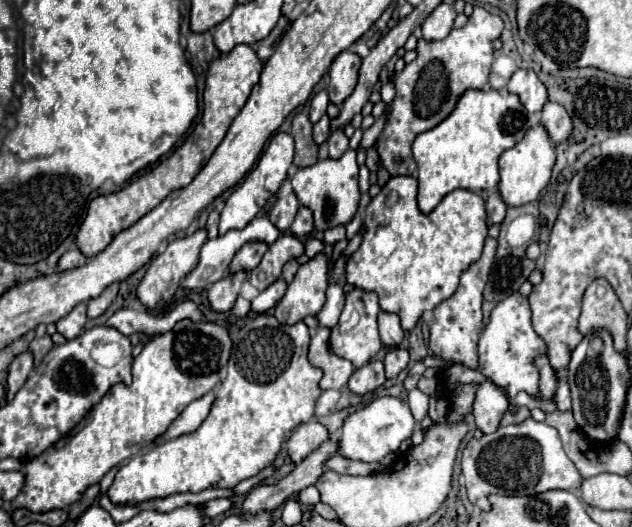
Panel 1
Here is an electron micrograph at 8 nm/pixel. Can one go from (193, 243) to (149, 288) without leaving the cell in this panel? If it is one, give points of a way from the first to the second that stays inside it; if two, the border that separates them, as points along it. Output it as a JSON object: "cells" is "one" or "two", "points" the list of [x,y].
{"cells":"one","points":[[172,284]]}

